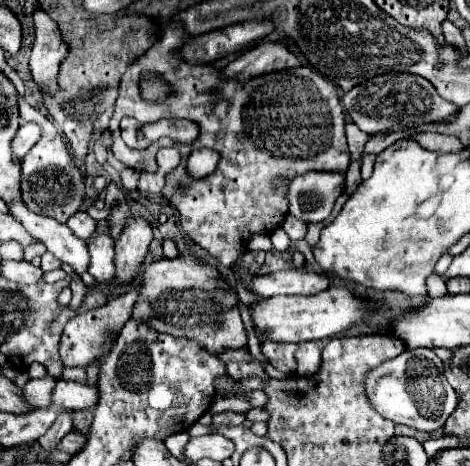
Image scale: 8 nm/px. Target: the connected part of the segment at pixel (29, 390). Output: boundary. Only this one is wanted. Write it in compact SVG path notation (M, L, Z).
M50 376L30 380L22 390L24 392L24 400L28 400L28 404L32 404L36 408L48 408L52 404L54 386L56 386L56 380L50 378Z

